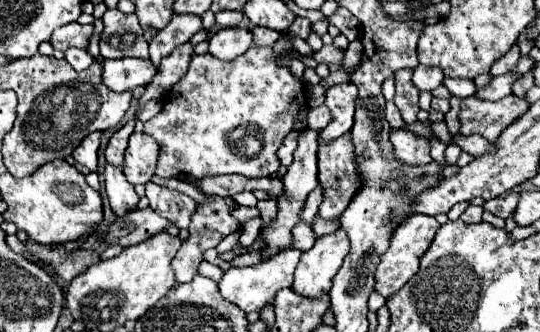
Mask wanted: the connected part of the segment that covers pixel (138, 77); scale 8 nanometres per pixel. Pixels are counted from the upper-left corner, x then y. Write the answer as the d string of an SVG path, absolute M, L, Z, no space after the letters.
M118 58L104 62L104 84L114 92L134 90L138 86L150 84L156 74L156 66L150 60L140 58Z

